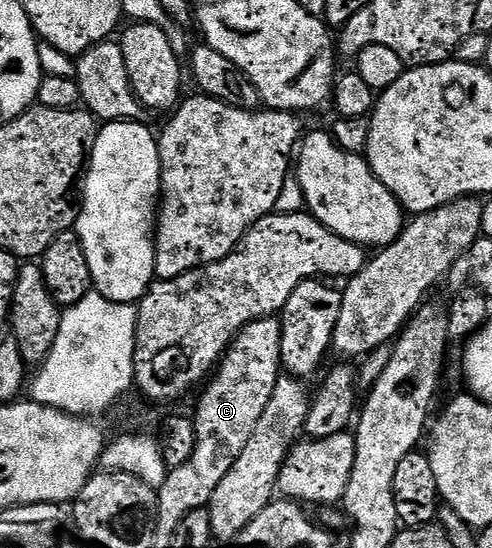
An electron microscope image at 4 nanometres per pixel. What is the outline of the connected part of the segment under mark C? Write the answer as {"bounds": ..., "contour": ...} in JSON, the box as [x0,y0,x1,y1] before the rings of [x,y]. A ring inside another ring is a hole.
{"bounds":[158,317,284,513],"contour":[[[274,317],[253,319],[235,337],[226,354],[217,364],[212,378],[205,384],[206,392],[198,399],[198,412],[192,415],[196,447],[193,449],[192,457],[184,465],[173,467],[167,472],[164,485],[158,491],[158,503],[161,510],[166,511],[170,507],[180,507],[182,512],[188,513],[207,506],[217,485],[220,485],[220,481],[227,476],[236,457],[247,445],[248,437],[252,435],[252,429],[256,427],[256,421],[260,421],[260,413],[264,413],[264,409],[268,409],[268,401],[276,389],[280,372],[283,370],[282,333],[284,327],[281,322],[278,324],[278,321]]]}

